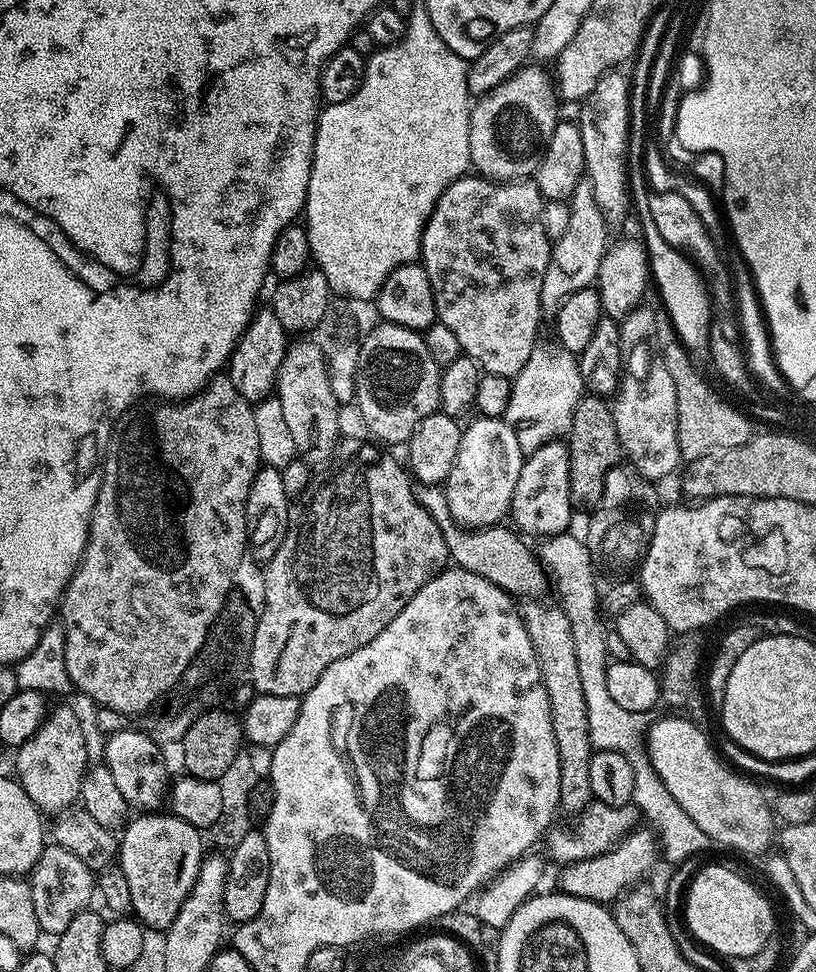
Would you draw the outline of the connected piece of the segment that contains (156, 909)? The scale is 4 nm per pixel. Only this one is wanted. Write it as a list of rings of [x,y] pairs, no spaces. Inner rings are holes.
[[[140,814],[135,817],[137,820],[129,819],[119,837],[118,867],[126,878],[126,886],[130,886],[131,911],[148,930],[166,930],[172,925],[198,878],[200,861],[206,855],[201,829],[177,816],[160,815],[164,814]]]

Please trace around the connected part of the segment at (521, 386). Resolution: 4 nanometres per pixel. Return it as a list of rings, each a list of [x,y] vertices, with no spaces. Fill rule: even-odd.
[[[537,343],[530,354],[530,362],[522,366],[518,375],[511,377],[510,406],[504,411],[503,419],[518,434],[518,446],[522,446],[525,454],[538,450],[551,440],[567,437],[572,428],[574,410],[586,394],[579,359],[555,343],[552,344]]]

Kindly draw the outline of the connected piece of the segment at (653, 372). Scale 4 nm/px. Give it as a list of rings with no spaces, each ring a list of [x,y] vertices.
[[[647,306],[634,308],[619,321],[619,326],[624,366],[618,395],[612,404],[612,417],[618,426],[620,447],[635,471],[647,480],[661,482],[676,467],[681,467],[682,457],[678,446],[678,394],[656,338],[656,312]]]

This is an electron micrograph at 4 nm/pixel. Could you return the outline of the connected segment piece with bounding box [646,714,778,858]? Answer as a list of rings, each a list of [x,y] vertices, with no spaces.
[[[668,715],[672,716],[657,724],[655,721],[646,733],[648,761],[666,790],[670,790],[682,810],[698,822],[698,830],[706,833],[709,841],[716,843],[717,840],[722,847],[745,852],[748,856],[763,857],[773,847],[778,832],[770,800],[760,793],[758,785],[751,784],[747,775],[725,763],[713,741],[708,741],[707,734],[698,725],[679,720],[676,717],[679,715]]]

